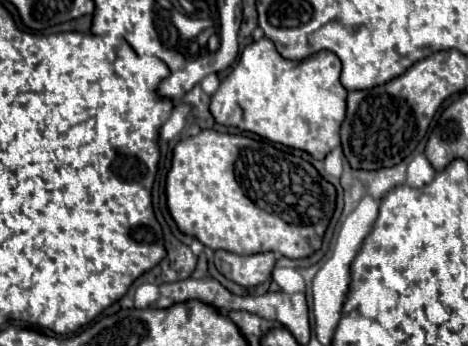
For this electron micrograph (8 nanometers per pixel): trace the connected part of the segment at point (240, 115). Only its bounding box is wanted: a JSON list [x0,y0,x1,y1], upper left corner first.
[211,37,347,159]

